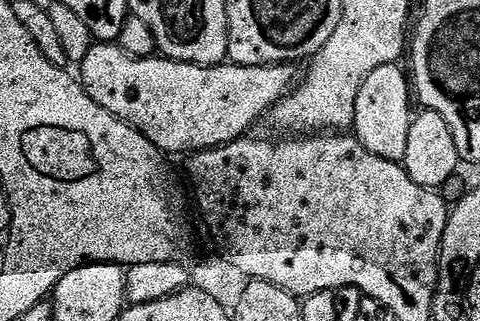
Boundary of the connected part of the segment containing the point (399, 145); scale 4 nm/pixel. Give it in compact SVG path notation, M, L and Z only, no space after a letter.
M385 64L368 74L361 84L356 100L356 114L352 132L366 150L385 161L403 163L408 148L408 130L413 120L410 112L412 104L412 88L409 77L398 64Z

